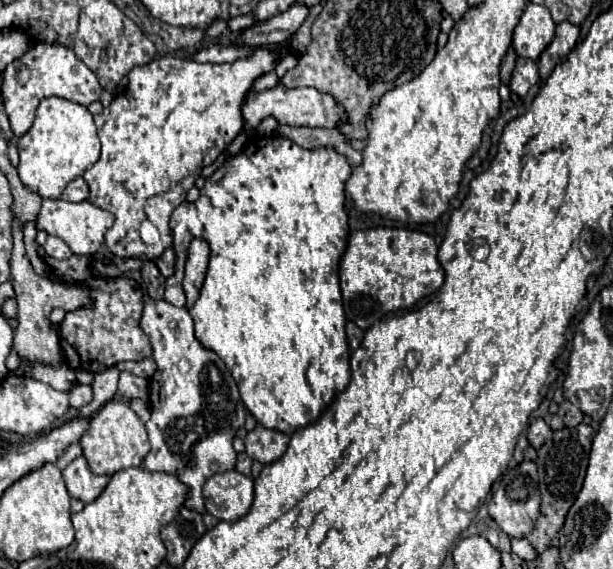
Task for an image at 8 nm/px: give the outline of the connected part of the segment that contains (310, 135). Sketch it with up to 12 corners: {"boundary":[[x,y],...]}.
{"boundary":[[278,126],[280,136],[302,148],[330,146],[344,154],[352,168],[362,164],[354,150],[338,130]]}

